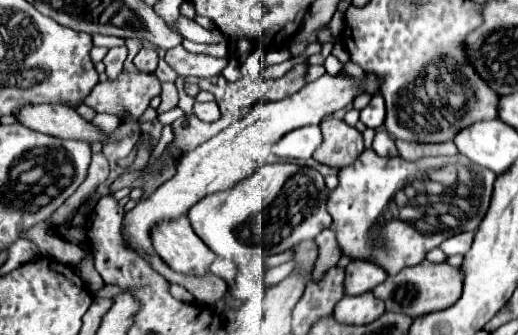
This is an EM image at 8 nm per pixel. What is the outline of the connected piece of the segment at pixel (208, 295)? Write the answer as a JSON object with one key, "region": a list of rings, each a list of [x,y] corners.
{"region":[[[148,255],[146,257],[150,263],[150,267],[154,271],[158,271],[166,281],[170,283],[178,283],[182,287],[186,287],[198,301],[206,303],[206,305],[214,305],[218,303],[226,291],[228,291],[228,285],[224,279],[216,277],[216,275],[204,275],[204,277],[192,277],[192,275],[182,275],[178,271],[172,271],[170,267],[166,267],[166,263],[158,257],[158,255]]]}

